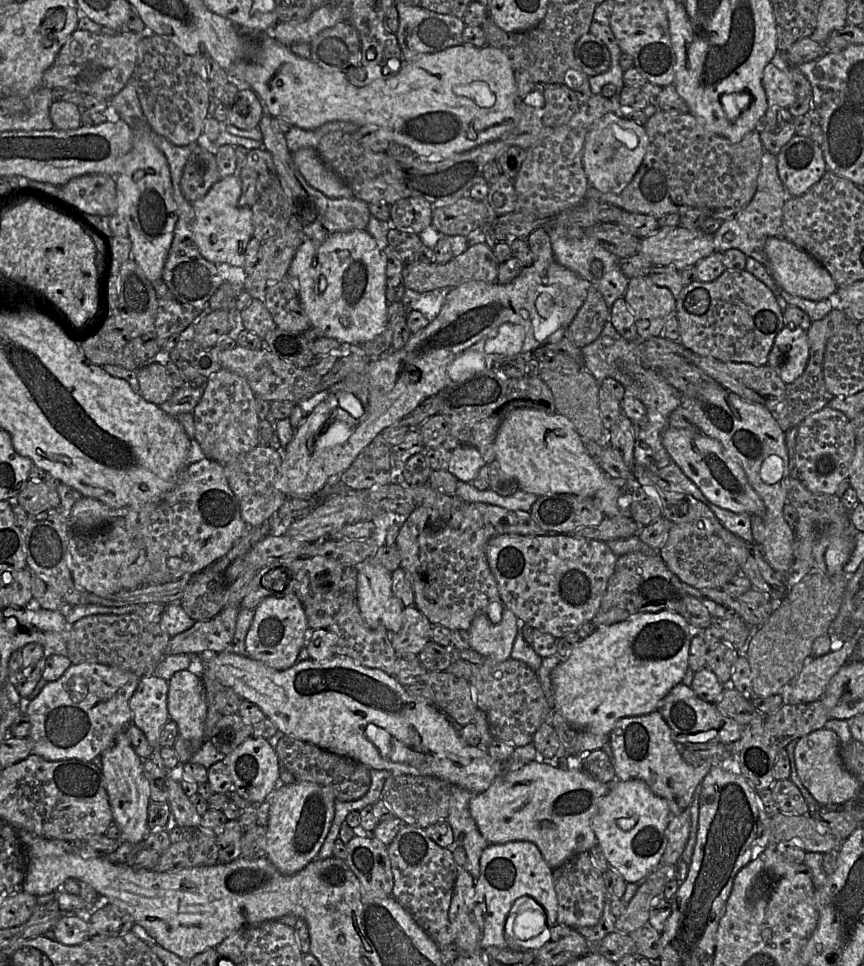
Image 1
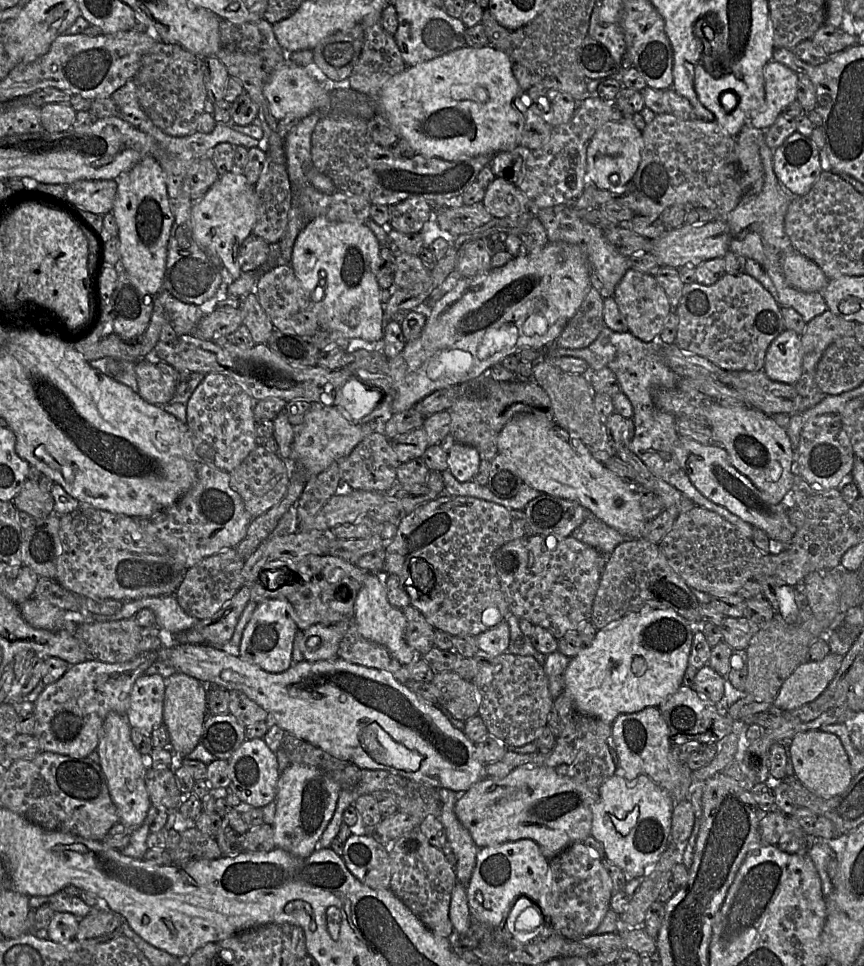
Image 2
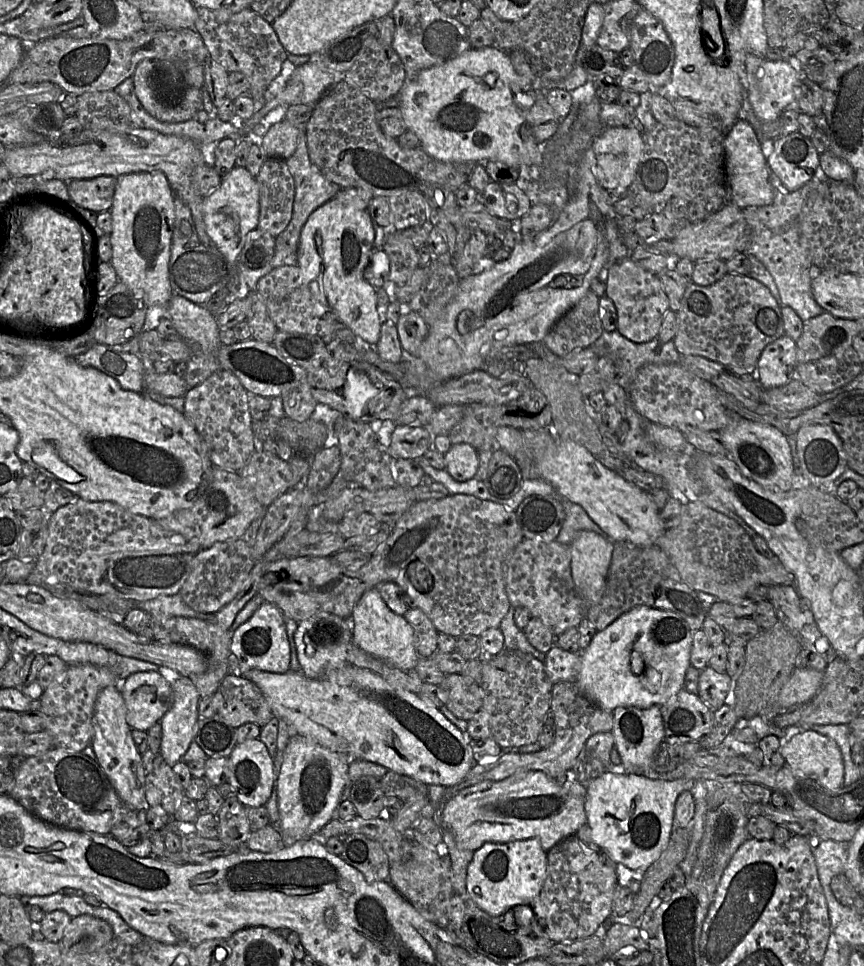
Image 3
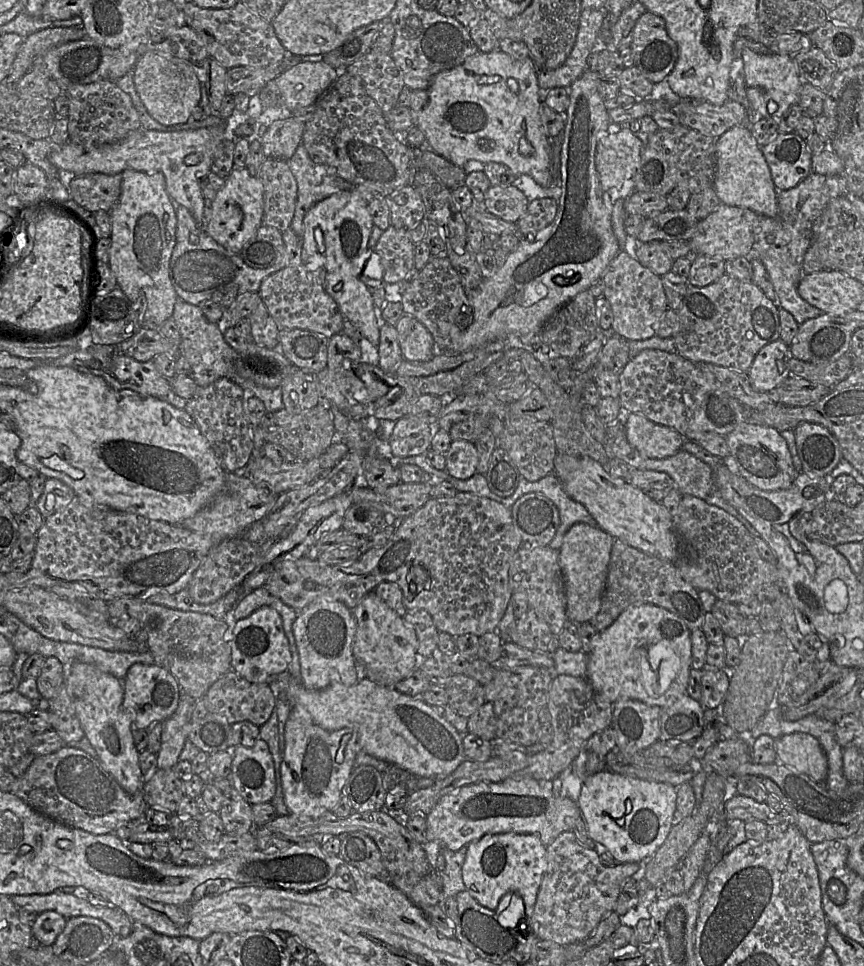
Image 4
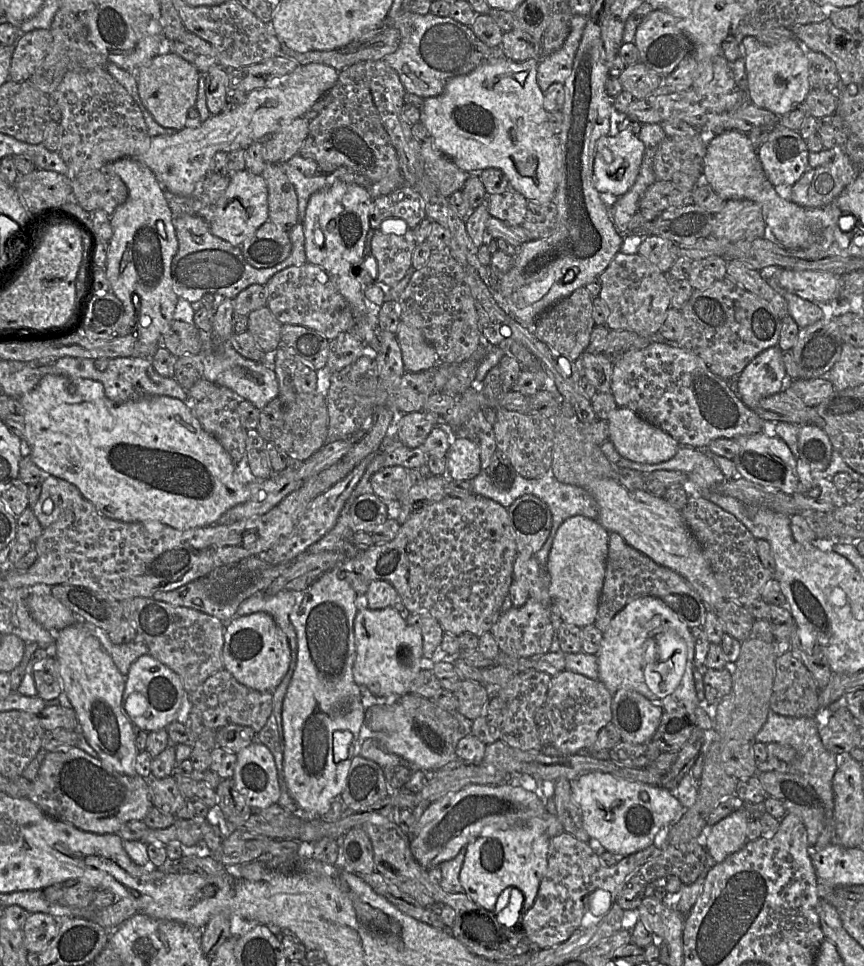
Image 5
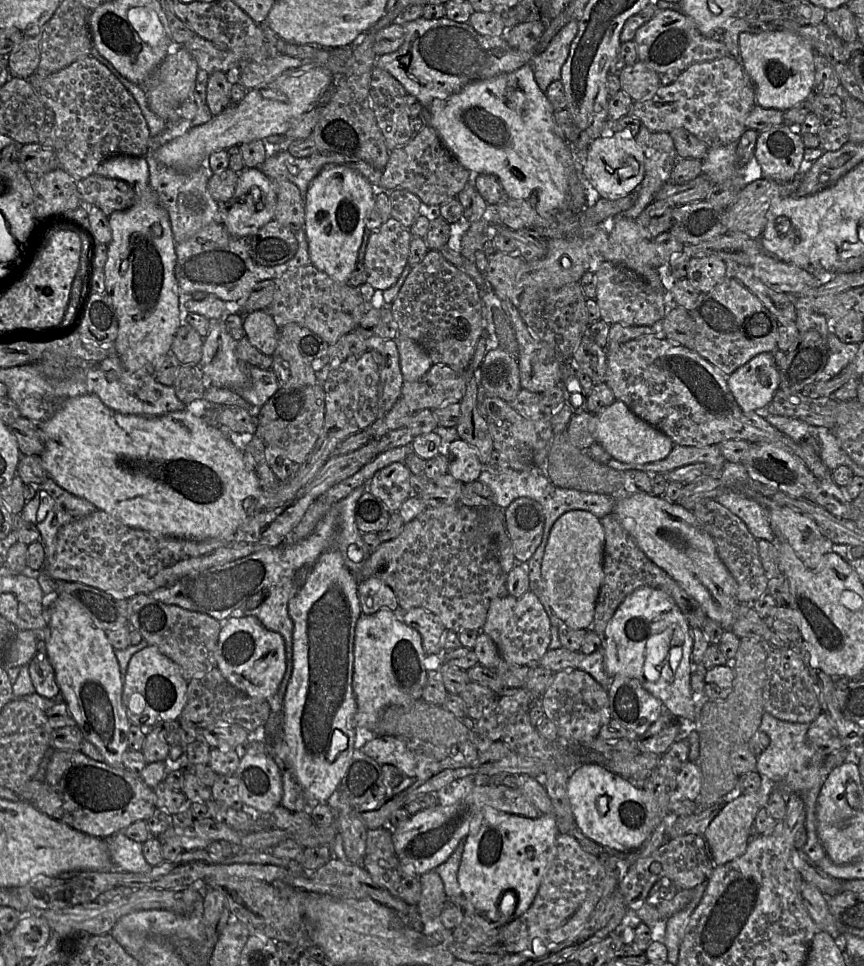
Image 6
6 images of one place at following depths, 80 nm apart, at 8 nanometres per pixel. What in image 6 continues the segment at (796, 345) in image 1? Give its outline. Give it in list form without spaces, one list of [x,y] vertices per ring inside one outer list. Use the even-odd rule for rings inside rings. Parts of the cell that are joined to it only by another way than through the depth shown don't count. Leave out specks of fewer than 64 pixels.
[[[761,353],[726,376],[726,381],[744,412],[761,413],[779,389],[779,369],[772,353]]]

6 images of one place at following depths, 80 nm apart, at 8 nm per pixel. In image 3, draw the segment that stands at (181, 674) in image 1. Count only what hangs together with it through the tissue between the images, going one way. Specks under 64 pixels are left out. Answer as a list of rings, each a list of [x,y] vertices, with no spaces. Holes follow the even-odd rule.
[[[176,675],[169,680],[173,691],[172,705],[159,723],[162,727],[162,742],[159,753],[164,762],[173,766],[182,760],[193,742],[199,720],[200,695],[190,678]]]

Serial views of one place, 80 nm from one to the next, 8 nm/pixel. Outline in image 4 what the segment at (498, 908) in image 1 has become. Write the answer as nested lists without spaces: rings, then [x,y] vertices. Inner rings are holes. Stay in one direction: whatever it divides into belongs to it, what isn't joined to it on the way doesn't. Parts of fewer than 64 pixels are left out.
[[[507,832],[501,834],[489,834],[467,845],[466,858],[462,867],[462,879],[465,885],[465,890],[470,894],[470,896],[472,896],[480,905],[493,911],[497,909],[499,902],[504,895],[506,895],[507,893],[518,894],[524,901],[525,919],[528,919],[528,925],[529,925],[529,919],[533,914],[537,895],[546,871],[547,871],[547,847],[542,843],[540,837],[536,834]]]

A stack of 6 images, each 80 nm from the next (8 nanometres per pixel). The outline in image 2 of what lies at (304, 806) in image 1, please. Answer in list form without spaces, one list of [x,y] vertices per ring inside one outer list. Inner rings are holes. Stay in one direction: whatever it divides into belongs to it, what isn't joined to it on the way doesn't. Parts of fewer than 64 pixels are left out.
[[[291,763],[281,773],[277,785],[276,812],[272,824],[276,848],[300,858],[313,853],[334,815],[341,790],[338,783],[320,770]]]

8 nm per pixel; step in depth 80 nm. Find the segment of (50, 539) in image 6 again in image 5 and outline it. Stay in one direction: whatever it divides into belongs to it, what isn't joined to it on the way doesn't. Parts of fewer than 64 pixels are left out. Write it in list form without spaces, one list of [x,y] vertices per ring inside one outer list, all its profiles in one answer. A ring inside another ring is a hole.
[[[50,475],[43,481],[40,497],[31,508],[41,526],[46,528],[65,514],[79,509],[84,500],[74,485]]]

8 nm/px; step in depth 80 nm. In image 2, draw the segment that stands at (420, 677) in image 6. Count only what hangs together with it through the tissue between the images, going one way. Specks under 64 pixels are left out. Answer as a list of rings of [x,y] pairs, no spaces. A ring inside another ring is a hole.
[[[367,573],[355,601],[354,620],[357,629],[365,639],[384,646],[402,665],[408,665],[421,656],[405,641],[407,620],[402,610],[389,603],[382,573]]]

